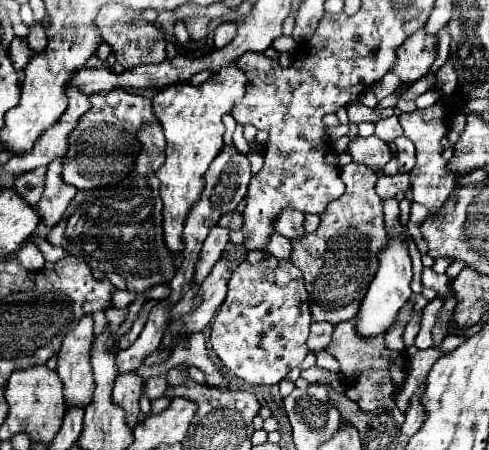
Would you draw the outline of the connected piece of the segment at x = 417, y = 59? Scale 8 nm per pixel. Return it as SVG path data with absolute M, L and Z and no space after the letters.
M417 30L401 48L397 50L397 62L391 68L399 76L401 82L415 82L425 76L437 58L435 38L425 34L425 30Z

